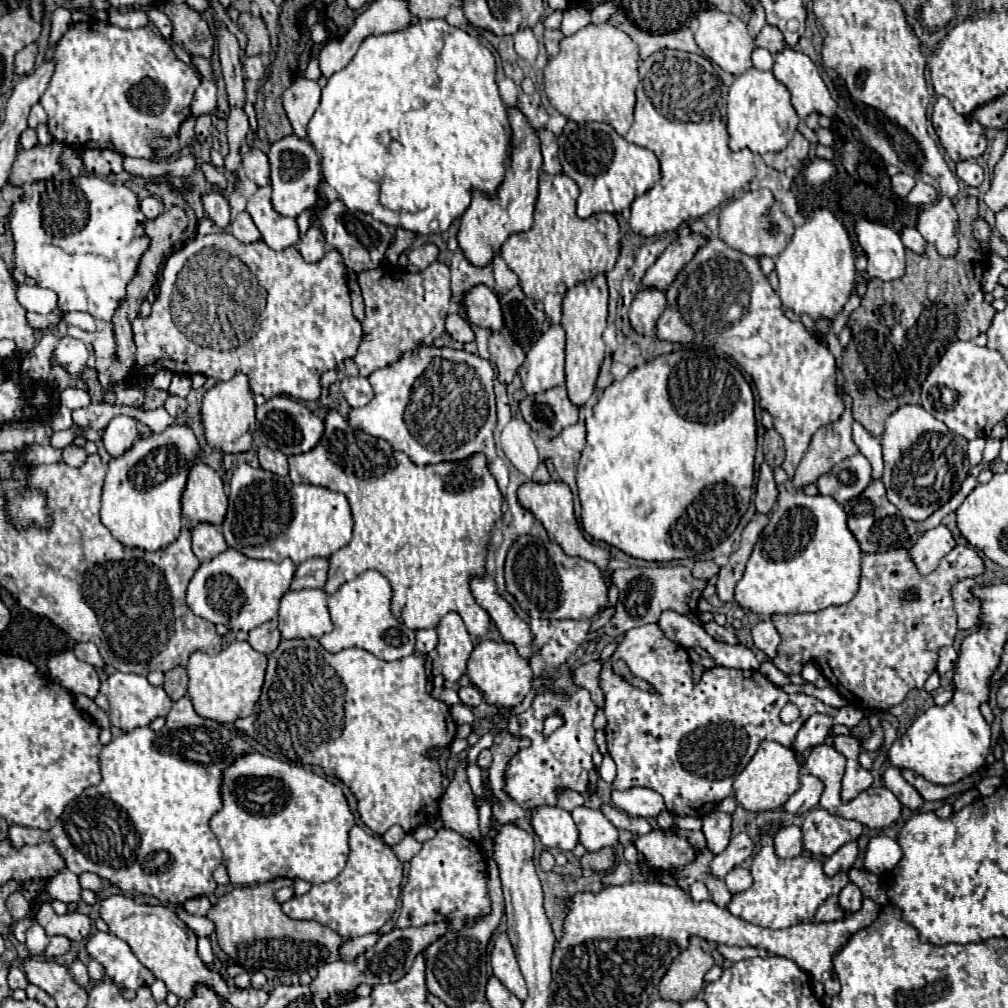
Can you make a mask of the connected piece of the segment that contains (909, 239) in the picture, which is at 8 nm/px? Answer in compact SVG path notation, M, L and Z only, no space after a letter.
M908 227L902 231L902 241L904 241L904 247L918 253L918 255L924 255L926 253L926 241L924 237L918 233L918 229L914 227Z

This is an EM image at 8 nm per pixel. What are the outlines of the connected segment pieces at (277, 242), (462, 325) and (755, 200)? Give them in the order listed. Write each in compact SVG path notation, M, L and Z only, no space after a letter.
M270 185L258 187L254 197L248 199L246 209L252 215L264 243L274 251L282 251L298 243L298 225L294 217L284 217L272 209L270 193L272 193Z
M450 313L450 315L448 315L448 319L446 319L446 333L448 333L452 339L460 341L460 343L470 343L470 341L474 341L474 333L472 333L470 325L468 325L458 313Z
M768 189L748 191L736 201L728 203L720 211L720 239L724 239L732 249L738 249L750 257L778 257L792 237L792 221L780 211L780 205L774 201Z

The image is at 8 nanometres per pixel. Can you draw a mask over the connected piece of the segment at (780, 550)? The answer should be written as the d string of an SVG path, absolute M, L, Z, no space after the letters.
M780 491L778 501L772 507L770 523L764 527L746 563L742 579L736 583L734 601L742 609L748 609L762 617L772 617L774 613L814 613L830 605L844 605L854 597L858 589L860 559L862 551L846 525L846 513L836 501L832 501L832 497L808 497L804 491Z

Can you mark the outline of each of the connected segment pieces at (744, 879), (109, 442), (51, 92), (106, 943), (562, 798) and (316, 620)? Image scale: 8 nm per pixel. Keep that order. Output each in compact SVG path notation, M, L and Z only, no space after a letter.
M734 867L734 869L726 875L724 881L726 881L726 885L728 885L728 889L730 889L732 893L742 893L742 891L746 891L746 889L752 887L752 875L750 875L750 871L744 869L744 867Z
M118 415L106 427L106 433L104 433L102 441L104 441L104 447L110 453L110 457L116 459L116 457L124 455L132 447L136 435L138 435L136 421L132 417Z
M88 19L88 21L82 21L82 23L72 23L70 29L64 33L64 37L58 41L58 47L56 47L56 53L54 53L56 61L54 61L54 75L48 83L48 89L44 91L44 95L40 97L40 105L44 107L46 115L48 115L48 129L50 129L50 135L58 141L58 143L64 143L64 145L70 145L74 149L112 149L120 155L128 155L128 157L142 157L142 159L156 159L158 153L154 151L152 147L152 141L162 137L162 139L172 139L176 137L178 133L178 127L180 123L184 123L190 115L190 103L192 103L192 97L194 97L194 91L196 87L200 85L200 75L196 69L192 69L190 65L186 65L184 61L180 61L170 43L152 27L138 27L138 29L120 29L116 25L110 25L108 21L100 21L100 19Z
M94 933L88 937L86 949L90 957L102 963L106 975L124 989L124 997L134 997L140 985L152 985L156 977L136 959L126 941L112 933Z
M556 789L556 797L558 797L558 805L566 811L572 811L574 807L584 805L584 797L572 789Z
M322 589L288 591L280 601L278 631L284 639L320 639L332 631L330 613L326 607L328 595Z

